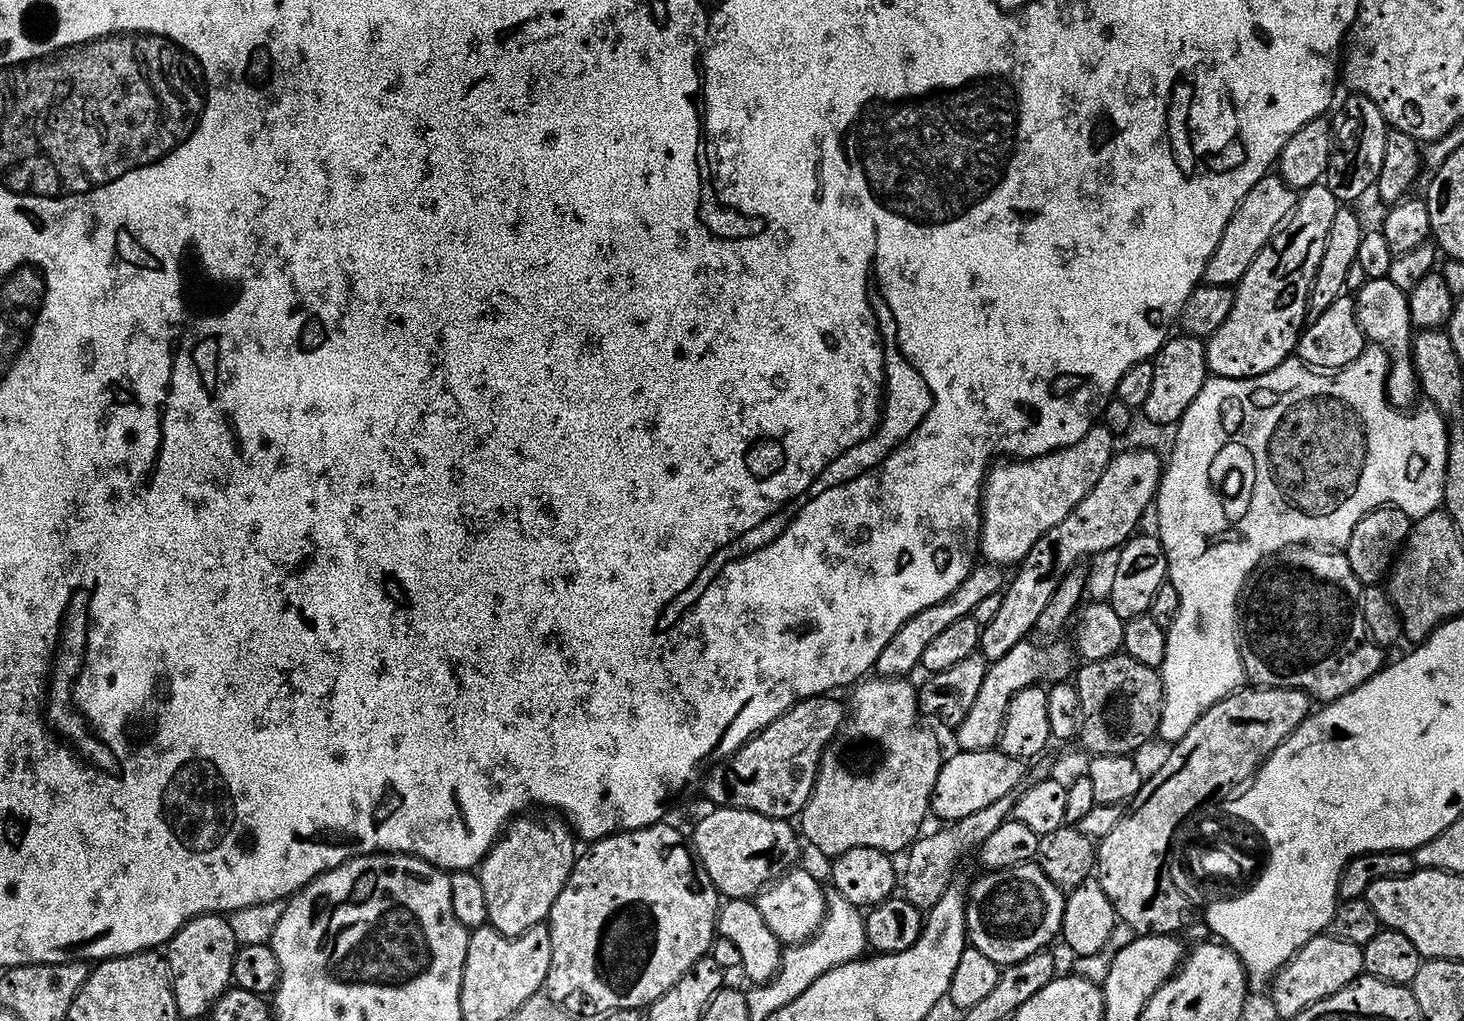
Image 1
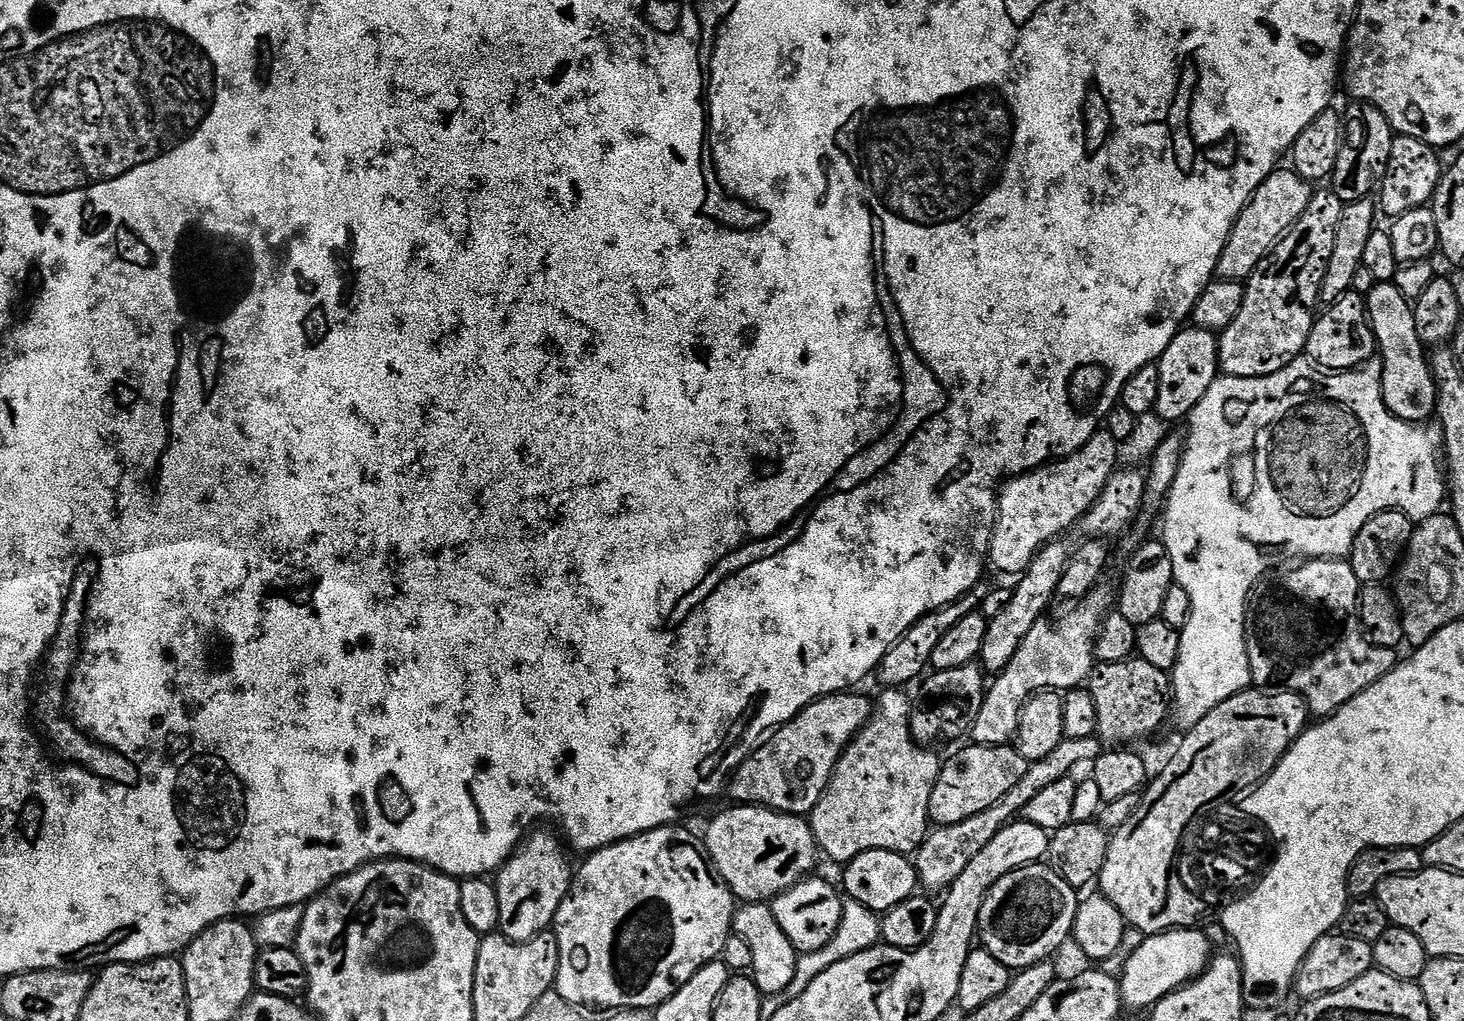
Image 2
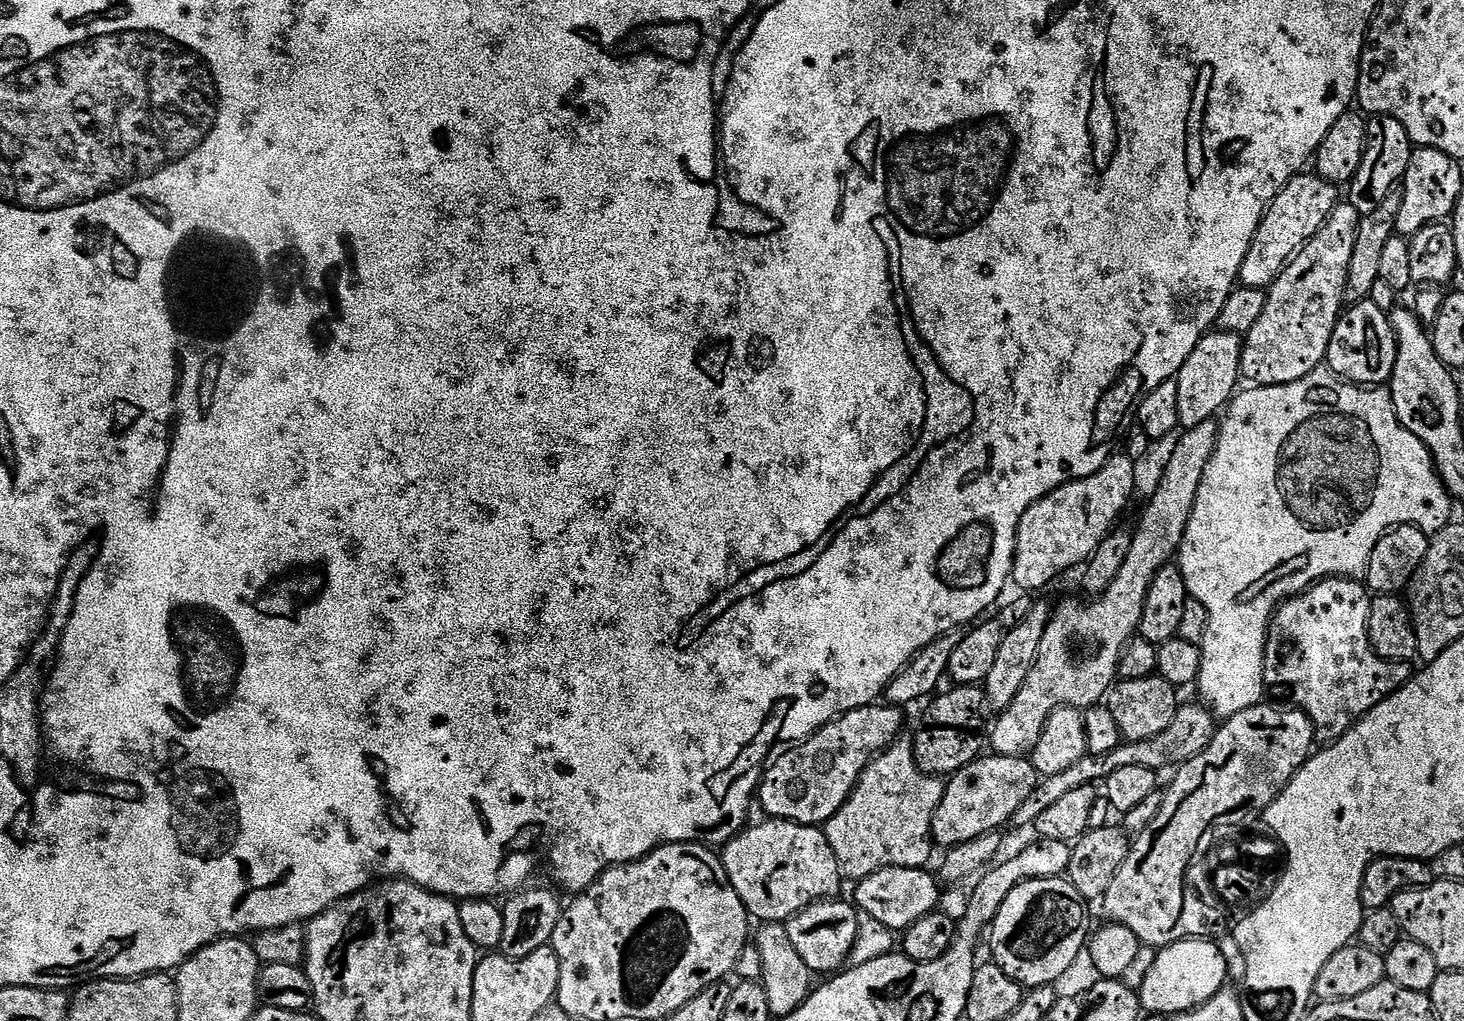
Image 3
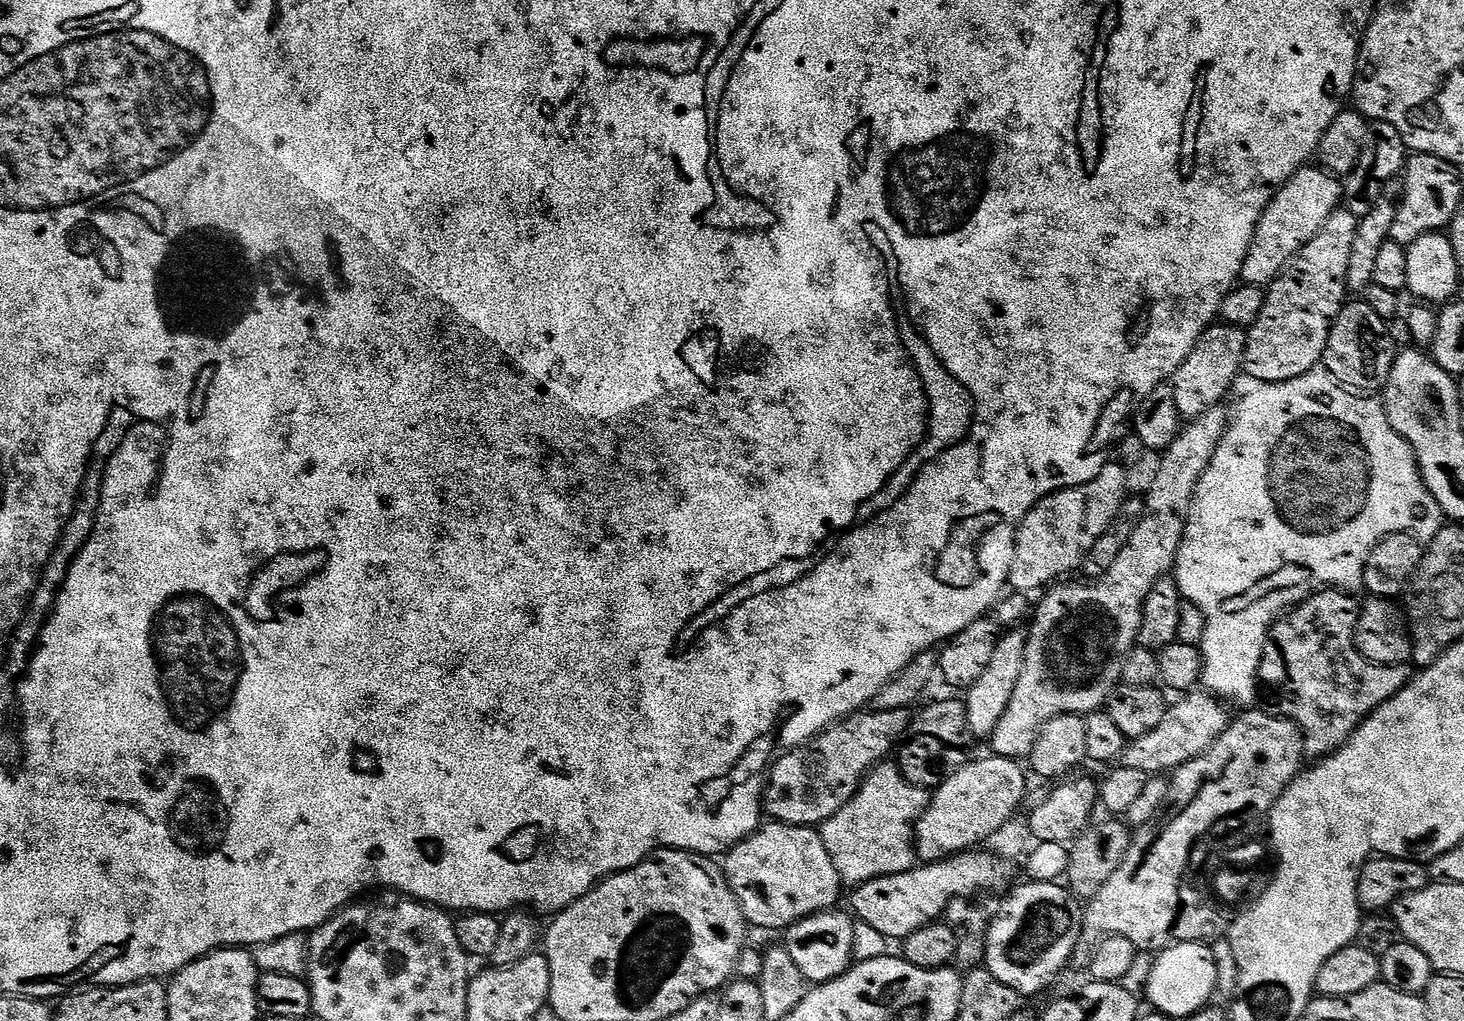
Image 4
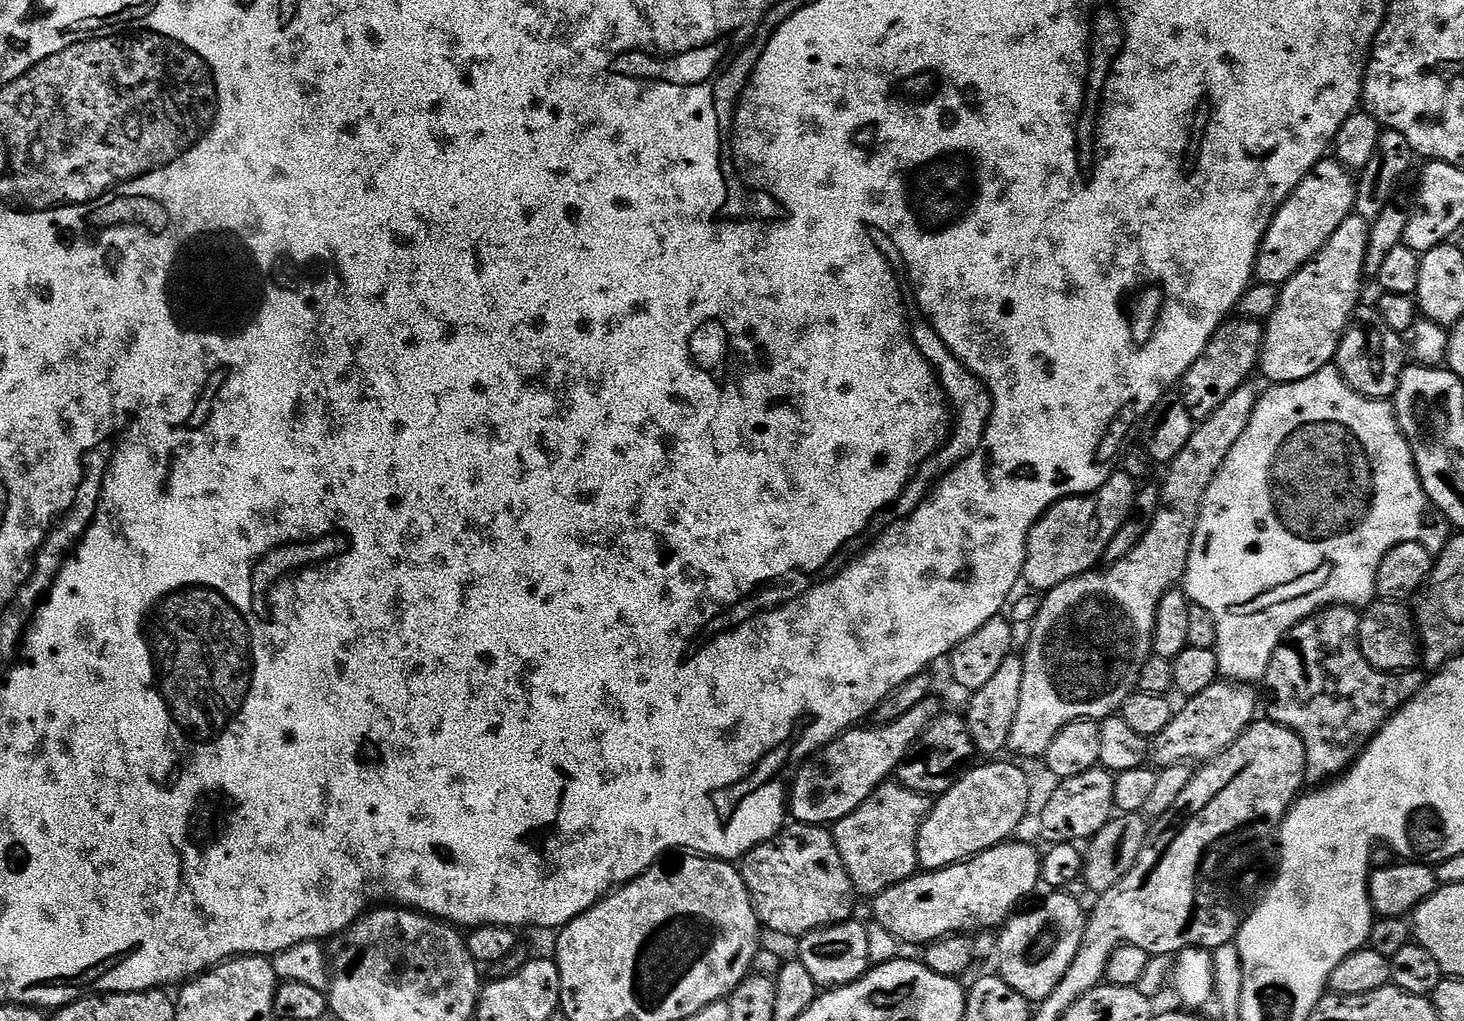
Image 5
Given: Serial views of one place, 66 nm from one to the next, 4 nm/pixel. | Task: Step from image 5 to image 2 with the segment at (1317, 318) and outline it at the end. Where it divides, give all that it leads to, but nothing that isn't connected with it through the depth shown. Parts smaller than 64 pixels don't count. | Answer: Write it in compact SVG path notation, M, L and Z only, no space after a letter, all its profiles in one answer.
M1320 189L1313 198L1303 219L1277 243L1272 252L1263 259L1245 281L1242 305L1238 315L1217 339L1217 365L1225 376L1254 378L1268 377L1282 370L1299 357L1307 346L1308 336L1314 325L1314 313L1322 282L1332 258L1337 228L1341 219L1343 201L1328 190Z

